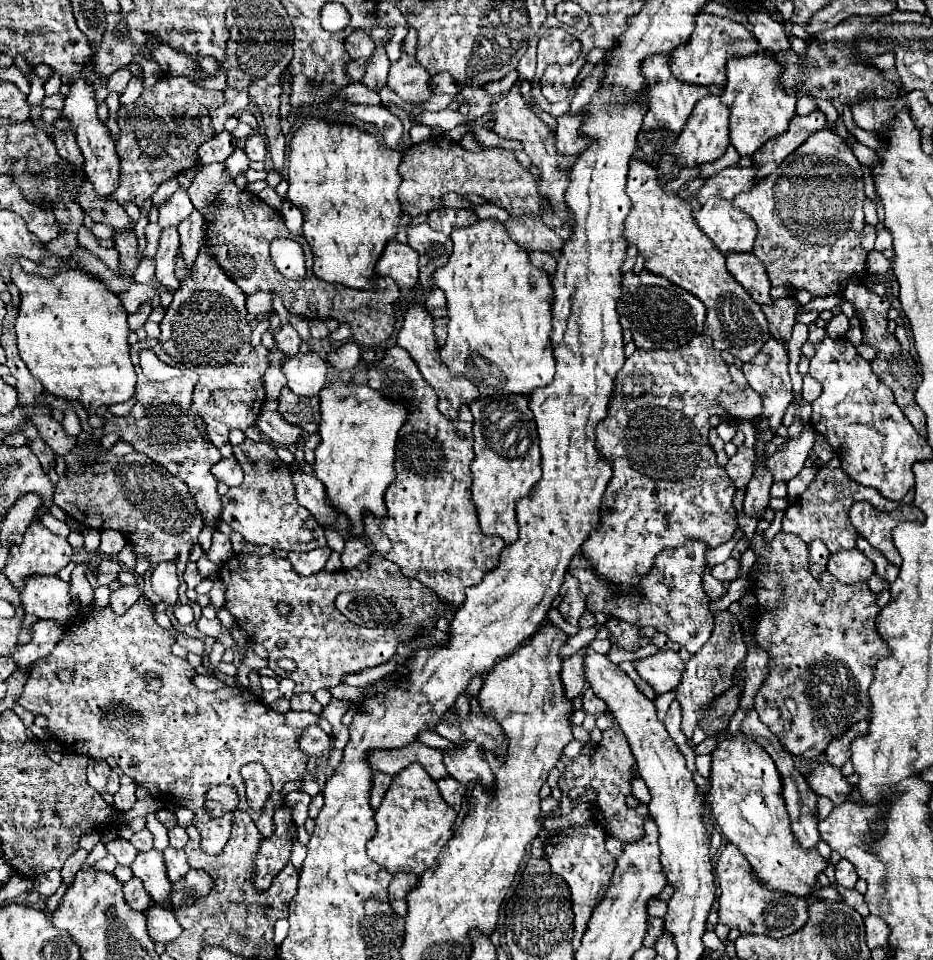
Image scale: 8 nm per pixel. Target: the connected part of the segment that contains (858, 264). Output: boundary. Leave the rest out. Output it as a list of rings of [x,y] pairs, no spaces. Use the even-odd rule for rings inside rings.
[[[831,129],[813,133],[799,149],[795,149],[771,175],[757,181],[757,185],[733,199],[733,205],[747,213],[757,223],[757,239],[753,255],[765,265],[773,287],[785,285],[805,289],[815,297],[843,295],[849,283],[859,285],[865,279],[867,251],[861,247],[861,233],[865,227],[863,215],[863,169],[847,143]]]

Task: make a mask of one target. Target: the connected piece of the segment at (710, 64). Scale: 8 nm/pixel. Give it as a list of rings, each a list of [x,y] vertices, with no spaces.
[[[697,13],[695,15],[695,31],[691,33],[691,41],[681,45],[669,55],[669,67],[673,75],[681,81],[693,85],[725,85],[725,61],[733,55],[751,55],[757,53],[759,43],[753,33],[749,33],[741,23],[731,19],[721,19],[713,13]]]

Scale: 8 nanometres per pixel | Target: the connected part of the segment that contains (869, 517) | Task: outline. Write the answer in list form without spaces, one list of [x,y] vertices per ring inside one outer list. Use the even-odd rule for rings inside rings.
[[[859,501],[851,507],[849,511],[849,521],[851,525],[855,525],[855,529],[867,537],[867,541],[879,549],[893,565],[901,565],[901,557],[899,551],[893,545],[893,537],[891,537],[891,529],[899,523],[899,511],[879,511],[877,507],[873,507],[867,501]]]

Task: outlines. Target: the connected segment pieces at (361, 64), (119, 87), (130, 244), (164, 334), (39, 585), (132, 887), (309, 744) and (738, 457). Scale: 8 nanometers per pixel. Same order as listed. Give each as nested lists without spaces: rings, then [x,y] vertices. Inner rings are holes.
[[[359,59],[359,61],[351,61],[351,63],[347,65],[347,75],[351,77],[351,81],[359,81],[359,79],[363,77],[363,73],[365,73],[367,65],[369,65],[369,59]]]
[[[127,67],[127,69],[117,69],[117,71],[111,73],[111,77],[107,79],[107,87],[109,87],[109,91],[119,91],[119,93],[123,93],[123,89],[125,89],[125,85],[127,85],[129,79],[131,79],[129,67]]]
[[[117,231],[115,233],[115,247],[119,249],[121,261],[121,275],[133,275],[137,269],[137,239],[133,231]]]
[[[203,245],[187,281],[173,293],[173,303],[161,321],[161,345],[179,363],[195,369],[199,381],[193,391],[191,409],[207,423],[215,447],[229,443],[229,431],[253,427],[265,405],[263,373],[269,367],[269,349],[249,345],[245,293],[223,273],[213,259],[213,245]]]
[[[59,575],[29,577],[23,583],[21,605],[25,613],[37,615],[39,619],[55,619],[61,625],[73,621],[77,611],[71,609],[69,601],[69,583],[59,579]]]
[[[131,877],[125,885],[123,885],[123,893],[125,893],[125,901],[135,909],[135,911],[145,911],[151,905],[151,897],[149,893],[145,893],[143,883],[137,877]]]
[[[311,725],[311,727],[303,729],[303,735],[299,737],[299,747],[311,757],[321,757],[329,751],[331,737],[321,727]]]
[[[739,447],[737,453],[729,459],[725,469],[727,469],[729,477],[733,479],[735,487],[745,489],[753,477],[753,471],[755,471],[755,451]]]

